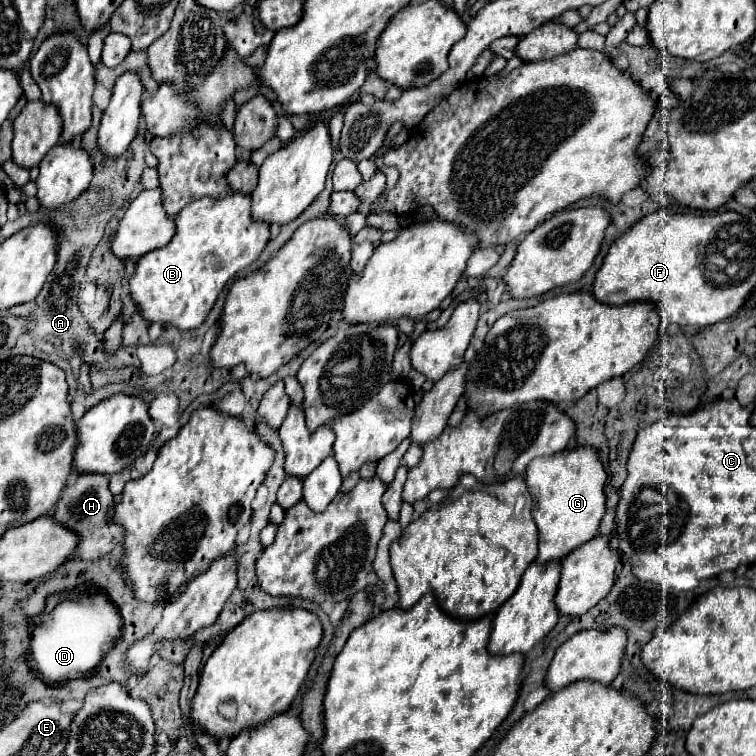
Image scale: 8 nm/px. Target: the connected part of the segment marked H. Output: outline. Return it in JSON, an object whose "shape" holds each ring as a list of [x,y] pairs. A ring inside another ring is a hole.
{"shape":[[[94,473],[94,475],[78,475],[64,487],[52,517],[56,523],[64,525],[66,529],[78,535],[78,547],[74,551],[74,557],[84,561],[96,561],[108,555],[124,539],[124,529],[112,523],[112,511],[114,511],[114,495],[108,489],[108,477]]]}

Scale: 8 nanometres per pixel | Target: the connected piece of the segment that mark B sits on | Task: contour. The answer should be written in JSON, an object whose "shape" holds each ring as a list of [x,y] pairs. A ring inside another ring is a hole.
{"shape":[[[228,193],[224,199],[210,199],[210,197],[196,199],[174,217],[174,223],[176,223],[176,233],[172,241],[166,247],[146,253],[144,257],[138,259],[136,271],[130,277],[130,297],[148,323],[160,323],[164,327],[172,325],[180,331],[188,331],[200,327],[200,323],[208,317],[224,285],[232,277],[236,277],[236,273],[240,273],[260,257],[260,253],[268,243],[270,227],[252,221],[250,195],[242,193]]]}

